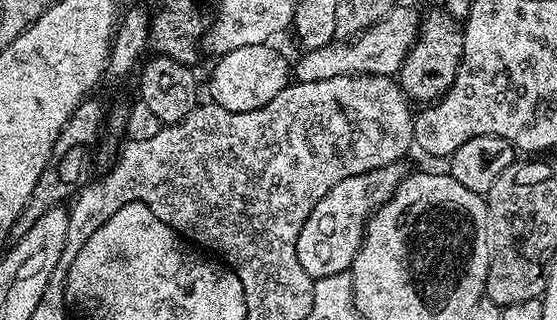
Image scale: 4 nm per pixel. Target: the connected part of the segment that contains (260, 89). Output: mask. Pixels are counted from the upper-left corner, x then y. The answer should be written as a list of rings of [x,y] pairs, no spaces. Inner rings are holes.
[[[271,44],[248,45],[217,58],[210,75],[211,102],[228,112],[244,113],[268,104],[290,81],[290,63]]]

